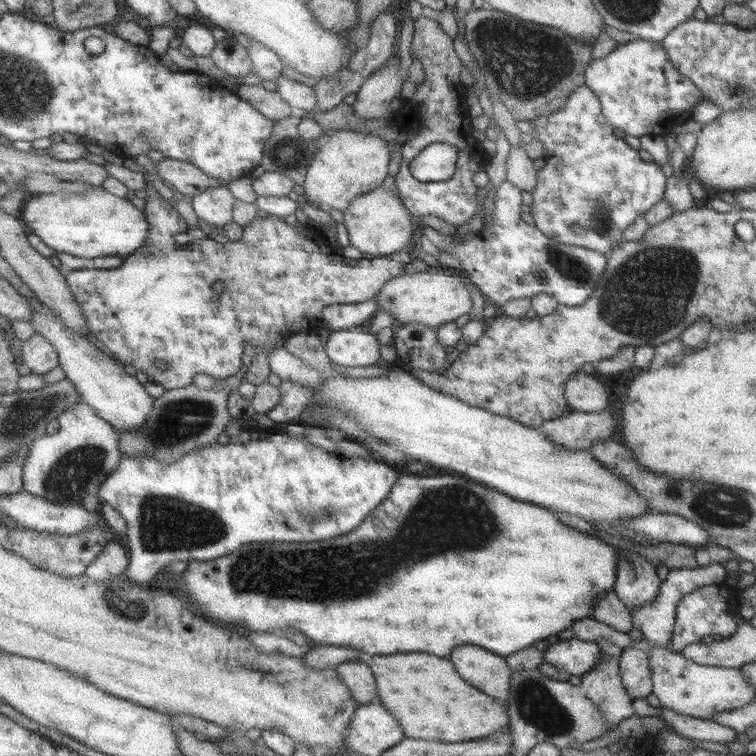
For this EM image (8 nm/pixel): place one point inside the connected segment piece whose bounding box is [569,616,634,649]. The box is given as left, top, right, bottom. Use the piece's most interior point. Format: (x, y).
(588, 628)

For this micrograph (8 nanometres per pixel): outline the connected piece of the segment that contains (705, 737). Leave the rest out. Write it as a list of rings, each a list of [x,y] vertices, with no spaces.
[[[658,706],[657,710],[660,711],[657,712],[658,717],[666,722],[668,727],[682,739],[692,739],[694,742],[712,741],[725,744],[737,741],[738,733],[736,731],[713,720],[689,717],[662,706]]]

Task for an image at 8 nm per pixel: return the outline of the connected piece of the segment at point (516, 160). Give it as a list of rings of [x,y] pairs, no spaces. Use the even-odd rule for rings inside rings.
[[[511,146],[506,161],[506,181],[512,182],[520,191],[534,193],[536,189],[536,176],[539,170],[532,165],[532,159],[524,148]]]

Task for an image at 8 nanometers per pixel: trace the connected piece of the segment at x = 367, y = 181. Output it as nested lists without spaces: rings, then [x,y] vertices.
[[[352,130],[335,131],[330,140],[317,153],[310,167],[305,187],[304,201],[311,201],[320,208],[338,209],[344,214],[364,194],[372,193],[388,176],[390,152],[386,142],[379,136],[364,134]]]

